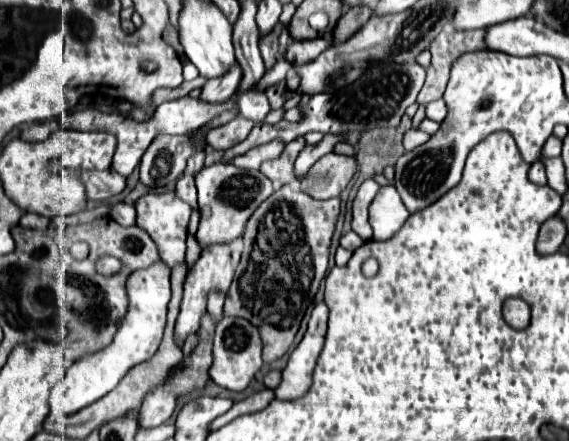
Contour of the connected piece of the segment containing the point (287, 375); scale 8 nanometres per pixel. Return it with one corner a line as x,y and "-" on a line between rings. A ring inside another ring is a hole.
325,300
317,302
307,326
307,332
299,346
291,352
289,362
283,370
281,384
275,388
275,396
281,400
295,400
301,394
305,394
311,386
311,374
313,366
317,362
317,356
325,342
327,332
327,304

